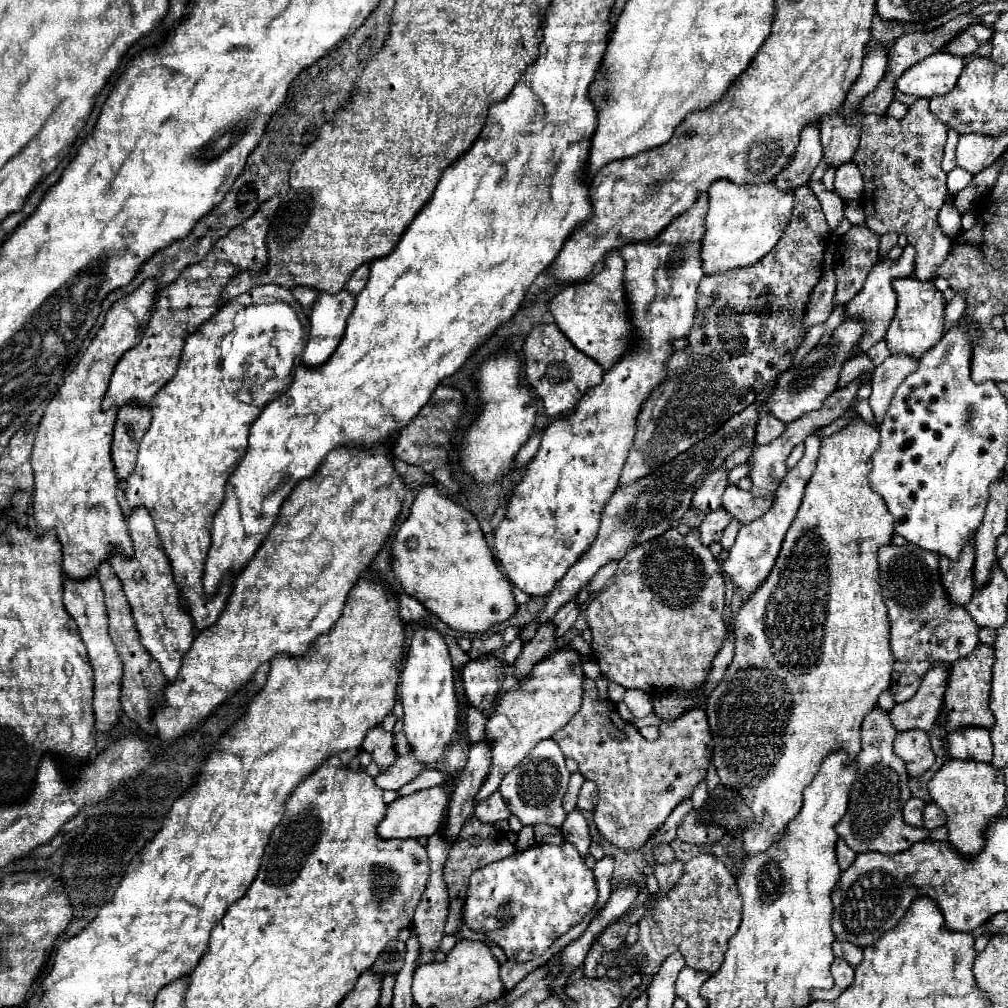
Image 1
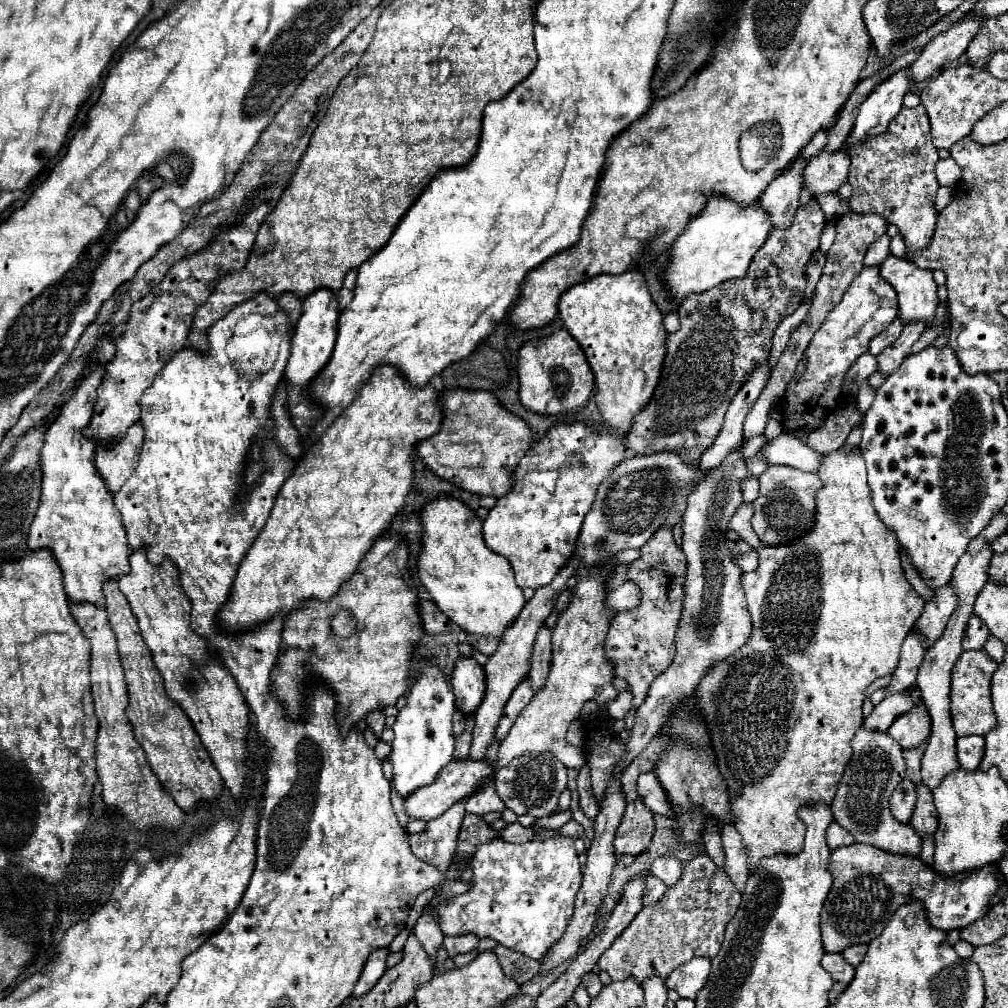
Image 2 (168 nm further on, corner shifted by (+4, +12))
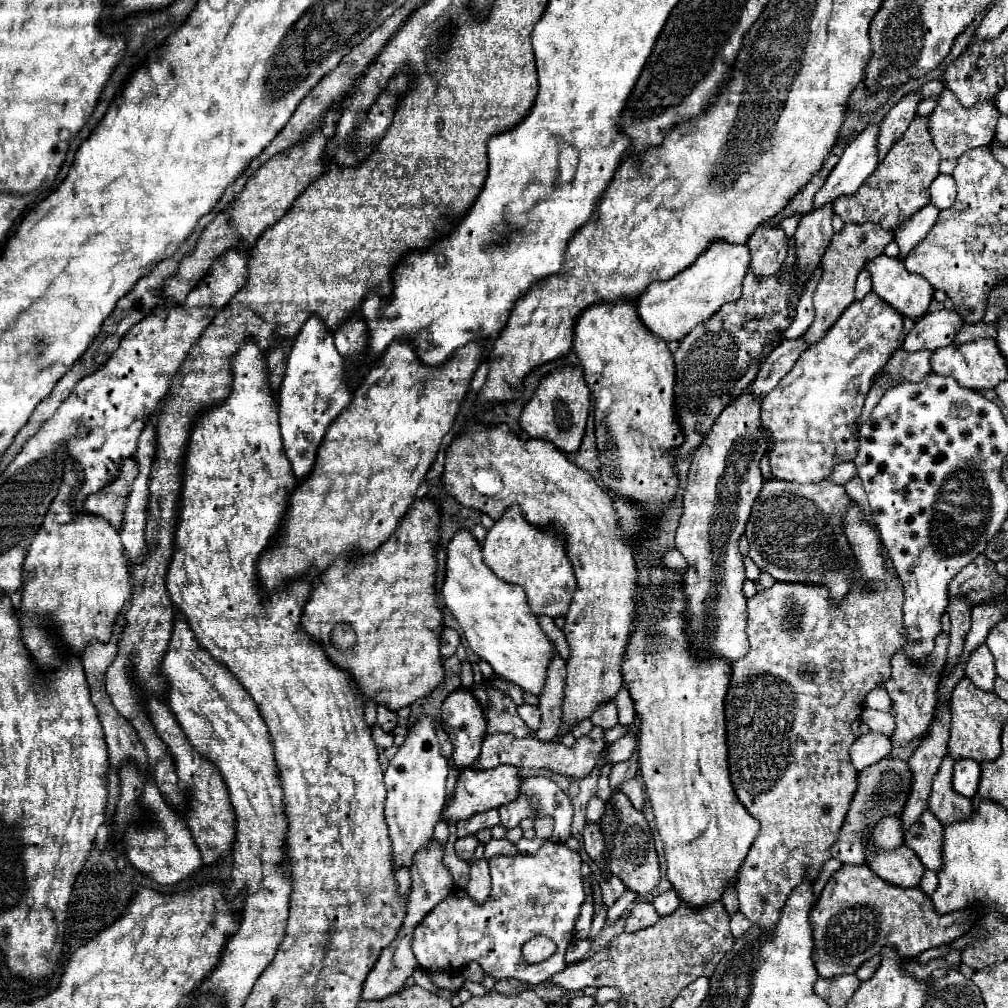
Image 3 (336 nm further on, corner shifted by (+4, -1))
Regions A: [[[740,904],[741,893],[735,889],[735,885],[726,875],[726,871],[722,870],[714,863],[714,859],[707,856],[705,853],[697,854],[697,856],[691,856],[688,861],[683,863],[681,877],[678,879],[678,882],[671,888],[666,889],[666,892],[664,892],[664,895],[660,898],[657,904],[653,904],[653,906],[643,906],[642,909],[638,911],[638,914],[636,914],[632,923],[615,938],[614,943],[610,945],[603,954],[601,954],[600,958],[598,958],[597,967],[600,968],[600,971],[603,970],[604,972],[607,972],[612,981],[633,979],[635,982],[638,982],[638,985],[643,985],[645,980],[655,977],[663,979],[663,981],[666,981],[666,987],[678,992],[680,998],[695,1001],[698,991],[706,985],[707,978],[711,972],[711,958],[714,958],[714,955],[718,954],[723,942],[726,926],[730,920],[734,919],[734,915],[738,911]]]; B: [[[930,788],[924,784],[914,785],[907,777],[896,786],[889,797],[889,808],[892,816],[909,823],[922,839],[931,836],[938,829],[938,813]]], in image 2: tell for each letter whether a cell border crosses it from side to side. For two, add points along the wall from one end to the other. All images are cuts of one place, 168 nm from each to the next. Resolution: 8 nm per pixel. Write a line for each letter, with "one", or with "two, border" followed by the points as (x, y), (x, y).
A: two, border (710, 959), (704, 956), (692, 957), (684, 964), (679, 965), (666, 980)
B: two, border (916, 785), (916, 801), (909, 823)

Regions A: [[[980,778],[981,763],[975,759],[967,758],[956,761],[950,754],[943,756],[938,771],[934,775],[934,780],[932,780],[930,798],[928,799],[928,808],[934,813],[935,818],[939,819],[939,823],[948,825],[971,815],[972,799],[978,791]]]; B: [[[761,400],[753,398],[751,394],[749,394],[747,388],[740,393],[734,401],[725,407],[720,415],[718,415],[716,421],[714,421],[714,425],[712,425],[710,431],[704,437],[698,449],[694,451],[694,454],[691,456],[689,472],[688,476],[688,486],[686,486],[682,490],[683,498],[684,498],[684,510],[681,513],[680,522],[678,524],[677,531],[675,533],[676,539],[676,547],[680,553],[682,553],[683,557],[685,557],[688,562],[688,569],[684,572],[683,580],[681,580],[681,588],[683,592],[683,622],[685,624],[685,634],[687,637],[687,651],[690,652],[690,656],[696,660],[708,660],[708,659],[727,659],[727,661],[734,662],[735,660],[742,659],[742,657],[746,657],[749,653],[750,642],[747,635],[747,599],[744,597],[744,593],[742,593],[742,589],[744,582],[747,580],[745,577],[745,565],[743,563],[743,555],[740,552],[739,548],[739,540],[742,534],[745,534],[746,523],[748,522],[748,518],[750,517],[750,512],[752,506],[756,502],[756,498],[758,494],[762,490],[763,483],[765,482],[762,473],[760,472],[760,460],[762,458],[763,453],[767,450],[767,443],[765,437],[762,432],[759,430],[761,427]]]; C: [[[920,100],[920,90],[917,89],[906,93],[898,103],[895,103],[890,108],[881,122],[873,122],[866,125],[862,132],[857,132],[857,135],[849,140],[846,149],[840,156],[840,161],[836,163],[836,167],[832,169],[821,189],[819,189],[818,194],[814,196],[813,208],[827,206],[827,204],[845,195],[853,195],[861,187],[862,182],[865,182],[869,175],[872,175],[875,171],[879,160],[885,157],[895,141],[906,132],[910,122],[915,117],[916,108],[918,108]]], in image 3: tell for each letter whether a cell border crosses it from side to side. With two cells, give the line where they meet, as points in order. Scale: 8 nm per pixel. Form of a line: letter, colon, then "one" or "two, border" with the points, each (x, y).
A: two, border (956, 761), (952, 769), (951, 783), (960, 794), (971, 800)
B: one
C: two, border (881, 122), (877, 135), (877, 153), (880, 158)

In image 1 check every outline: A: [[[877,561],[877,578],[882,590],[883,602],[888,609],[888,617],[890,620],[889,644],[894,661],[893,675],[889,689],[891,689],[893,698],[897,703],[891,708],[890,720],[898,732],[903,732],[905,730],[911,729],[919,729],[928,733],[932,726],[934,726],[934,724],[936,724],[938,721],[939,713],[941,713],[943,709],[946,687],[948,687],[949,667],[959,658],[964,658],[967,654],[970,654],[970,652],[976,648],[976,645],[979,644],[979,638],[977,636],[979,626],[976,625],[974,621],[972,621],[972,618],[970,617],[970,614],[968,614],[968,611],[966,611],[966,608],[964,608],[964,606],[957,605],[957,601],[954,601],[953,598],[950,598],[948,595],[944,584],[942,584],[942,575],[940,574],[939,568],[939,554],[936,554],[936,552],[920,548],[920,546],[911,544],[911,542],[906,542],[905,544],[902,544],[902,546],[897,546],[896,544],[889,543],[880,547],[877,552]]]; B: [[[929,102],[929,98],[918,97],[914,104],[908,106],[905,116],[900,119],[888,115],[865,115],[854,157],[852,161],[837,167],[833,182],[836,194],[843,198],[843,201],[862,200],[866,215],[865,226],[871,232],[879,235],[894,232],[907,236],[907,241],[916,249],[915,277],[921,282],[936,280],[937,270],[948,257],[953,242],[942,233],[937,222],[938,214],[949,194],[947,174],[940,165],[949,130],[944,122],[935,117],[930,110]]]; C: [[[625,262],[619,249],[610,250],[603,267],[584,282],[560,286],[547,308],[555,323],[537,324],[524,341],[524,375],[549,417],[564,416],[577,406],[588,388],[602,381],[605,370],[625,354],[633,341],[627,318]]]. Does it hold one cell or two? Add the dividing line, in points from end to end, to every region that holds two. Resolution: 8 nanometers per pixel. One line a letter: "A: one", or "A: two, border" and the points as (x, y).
A: two, border (949, 665), (945, 661), (936, 661), (921, 677), (919, 686), (913, 695), (897, 703)
B: two, border (853, 160), (863, 179), (862, 199)
C: two, border (555, 323), (557, 328), (575, 347), (595, 359), (605, 369)

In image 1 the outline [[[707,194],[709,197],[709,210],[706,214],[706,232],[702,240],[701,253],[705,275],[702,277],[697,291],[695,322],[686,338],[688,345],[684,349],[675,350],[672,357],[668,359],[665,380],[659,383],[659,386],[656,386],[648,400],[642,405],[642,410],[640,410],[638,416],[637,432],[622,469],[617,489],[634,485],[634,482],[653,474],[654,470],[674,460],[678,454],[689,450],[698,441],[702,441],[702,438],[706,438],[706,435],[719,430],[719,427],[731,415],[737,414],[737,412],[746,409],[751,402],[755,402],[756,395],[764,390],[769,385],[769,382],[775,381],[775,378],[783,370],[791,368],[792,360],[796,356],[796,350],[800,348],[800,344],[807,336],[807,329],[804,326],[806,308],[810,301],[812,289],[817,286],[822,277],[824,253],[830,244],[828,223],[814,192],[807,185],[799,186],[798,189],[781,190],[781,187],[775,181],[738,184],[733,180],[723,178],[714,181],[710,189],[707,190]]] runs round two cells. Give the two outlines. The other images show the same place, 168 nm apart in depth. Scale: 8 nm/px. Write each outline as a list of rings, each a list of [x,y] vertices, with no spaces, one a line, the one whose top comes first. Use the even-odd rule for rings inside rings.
[[[726,178],[711,184],[707,190],[709,210],[706,214],[706,232],[702,240],[701,257],[705,275],[715,272],[726,272],[730,269],[743,268],[755,264],[766,257],[788,227],[795,204],[795,189],[781,190],[775,181],[738,184]]]
[[[809,186],[795,189],[792,219],[780,240],[766,257],[743,268],[715,272],[702,277],[697,291],[695,322],[688,332],[688,345],[675,350],[668,359],[667,376],[642,405],[630,453],[622,469],[617,489],[654,473],[654,470],[674,460],[678,454],[702,441],[726,422],[726,419],[755,402],[756,395],[769,382],[792,366],[807,329],[804,326],[806,308],[812,289],[824,271],[824,253],[830,244],[829,227],[820,202]]]

